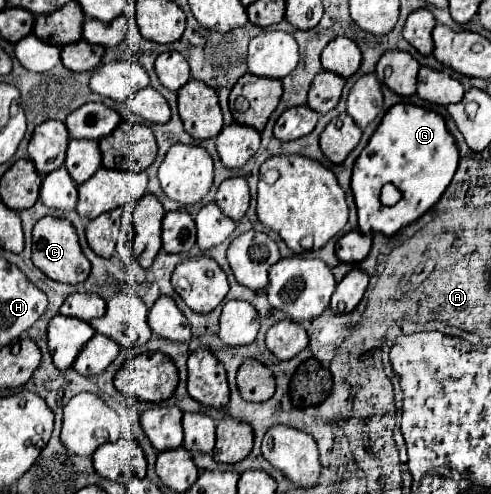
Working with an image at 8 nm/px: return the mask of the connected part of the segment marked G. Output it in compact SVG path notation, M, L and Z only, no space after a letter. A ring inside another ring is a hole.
M413 103L393 105L381 119L377 131L373 133L353 167L351 187L357 203L361 233L379 231L383 235L393 235L401 227L417 221L439 201L455 175L457 163L457 143L439 113ZM385 183L397 185L403 193L403 199L393 207L385 207L379 201L381 187Z

